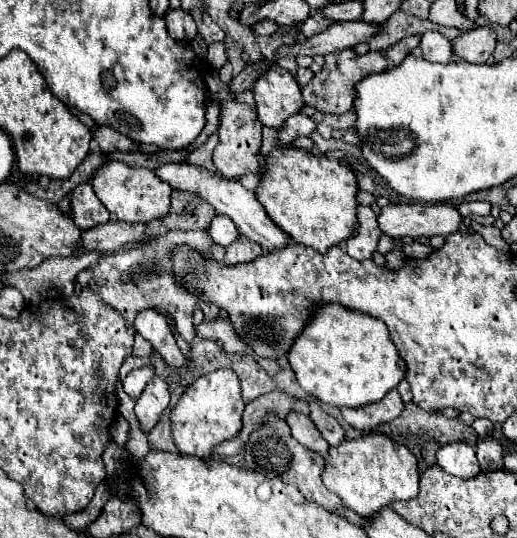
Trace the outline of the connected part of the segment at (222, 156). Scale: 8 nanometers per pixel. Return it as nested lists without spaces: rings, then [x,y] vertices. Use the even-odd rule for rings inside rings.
[[[223,86],[217,94],[223,100],[223,118],[219,128],[219,144],[213,150],[213,164],[225,178],[241,178],[247,172],[259,172],[259,148],[261,148],[261,122],[257,120],[257,112],[243,102],[231,98],[227,86]]]

